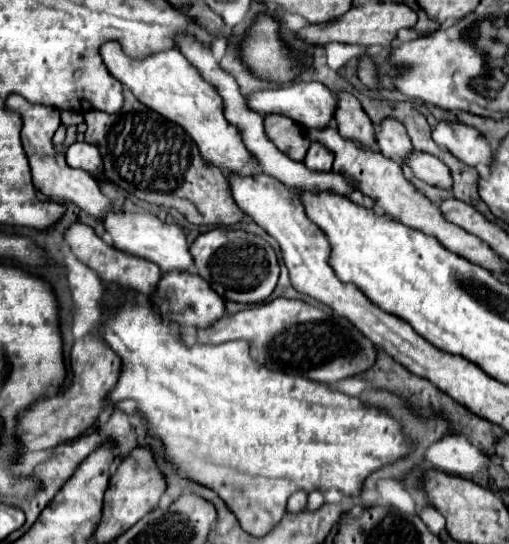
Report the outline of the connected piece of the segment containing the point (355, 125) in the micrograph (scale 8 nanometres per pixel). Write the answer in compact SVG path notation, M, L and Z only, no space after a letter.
M341 94L337 100L339 100L339 104L337 104L337 112L335 112L335 122L337 122L339 134L345 140L363 144L365 148L373 148L375 146L373 122L363 112L357 98L351 94Z

